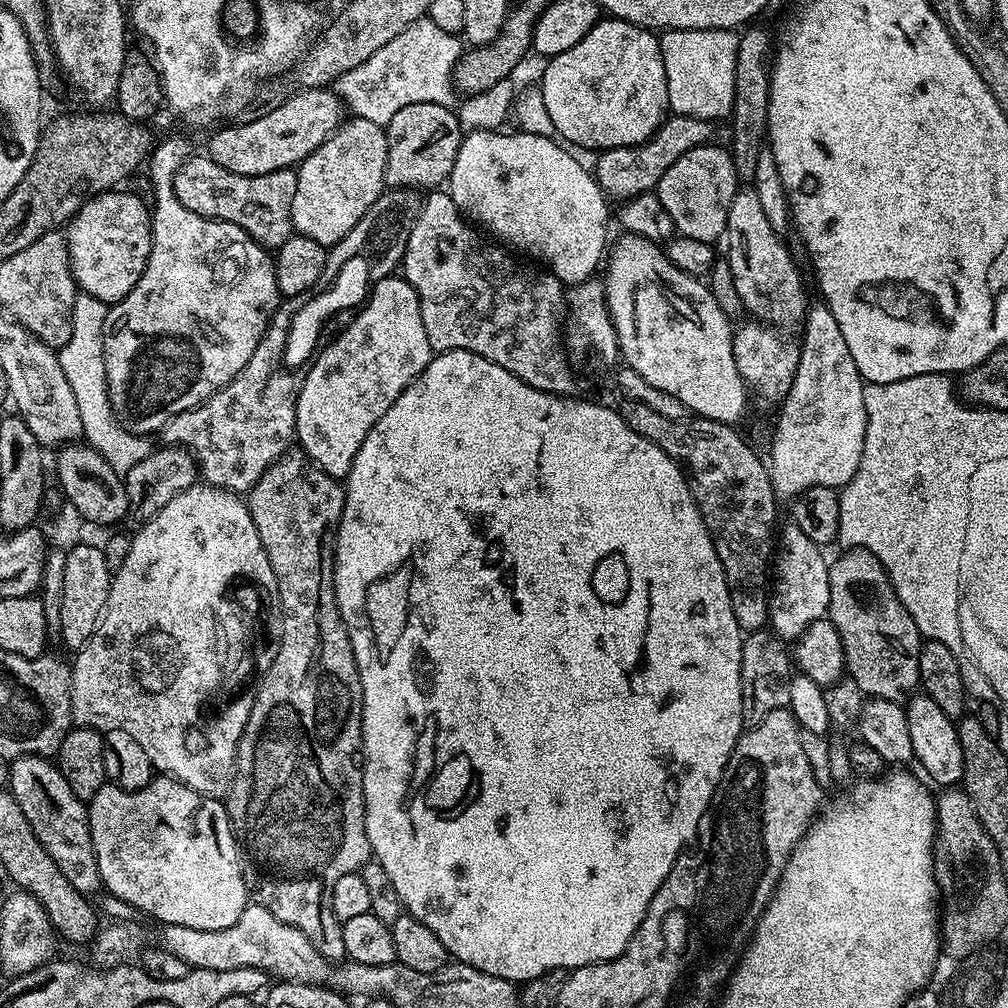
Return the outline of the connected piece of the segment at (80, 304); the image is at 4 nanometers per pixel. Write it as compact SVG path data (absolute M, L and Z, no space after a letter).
M77 293L72 315L70 341L58 350L59 365L70 383L81 415L83 439L96 448L110 468L122 478L152 451L149 439L125 430L113 413L109 402L108 383L105 382L104 322L108 306L92 295Z

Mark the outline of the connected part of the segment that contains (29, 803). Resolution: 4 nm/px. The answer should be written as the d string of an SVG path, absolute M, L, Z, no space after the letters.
M17 756L9 764L12 765L8 768L7 791L12 793L18 806L22 806L22 814L26 814L26 822L30 822L30 830L34 830L38 842L42 842L42 846L46 846L46 854L50 854L50 858L54 858L54 866L58 866L58 870L62 870L66 882L70 882L70 886L74 886L74 890L78 890L84 897L88 898L99 893L102 885L98 874L98 858L94 854L92 835L90 834L88 804L79 800L74 794L74 790L70 790L70 782L66 782L59 767L51 759L42 756Z

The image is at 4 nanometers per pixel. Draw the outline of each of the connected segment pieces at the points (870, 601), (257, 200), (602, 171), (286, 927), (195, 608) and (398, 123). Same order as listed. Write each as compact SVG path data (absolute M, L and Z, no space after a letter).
M850 548L841 551L841 556L831 561L828 577L830 578L830 606L827 619L832 621L838 638L842 638L844 647L844 666L847 675L868 698L886 698L897 702L907 701L917 691L920 682L918 654L922 637L914 618L902 606L898 594L892 589L888 572L874 554L865 548Z
M207 154L187 157L174 174L174 194L186 210L210 220L225 220L243 230L251 240L265 250L275 250L293 235L290 206L294 202L296 174L293 169L283 168L270 174L247 176L234 174Z
M669 115L660 128L646 143L635 147L616 147L603 149L597 156L594 177L603 192L611 199L625 200L638 193L653 191L662 176L689 150L707 144L713 139L715 125L708 120L690 118L688 115Z
M249 903L242 910L238 922L234 922L234 926L226 926L226 930L190 930L190 926L170 924L163 931L164 951L182 958L182 962L186 962L189 968L257 968L280 980L294 980L302 984L324 984L327 981L329 961L314 950L306 936L294 926L274 918L270 910L254 903Z
M193 486L182 490L174 498L170 498L170 502L166 502L166 506L162 506L162 510L158 510L158 514L150 518L150 522L139 525L137 532L140 533L132 536L130 554L126 554L126 562L122 562L122 566L112 577L108 601L104 607L104 615L100 617L100 625L97 626L96 633L75 653L76 661L74 659L71 661L72 722L73 725L94 728L104 734L125 732L144 751L145 758L157 768L155 770L157 773L171 776L173 780L190 786L190 790L198 790L198 794L203 796L224 798L227 797L228 790L232 787L232 777L236 774L236 744L242 738L242 730L246 726L252 707L248 705L248 702L234 704L230 712L226 712L222 720L218 720L212 728L188 728L188 722L196 720L198 708L208 696L236 688L248 670L247 652L244 652L245 645L241 643L245 628L241 627L241 622L236 620L236 616L231 613L228 604L224 604L224 596L220 596L220 592L224 592L224 580L228 580L232 572L244 572L244 576L252 576L252 580L260 580L260 584L268 584L268 588L272 588L274 570L270 566L270 558L266 558L266 550L258 538L258 530L250 518L247 503L237 493L227 492L225 488Z
M416 102L403 106L386 125L388 153L384 183L392 190L436 190L447 181L454 170L460 144L465 133L457 113L446 105L434 102Z

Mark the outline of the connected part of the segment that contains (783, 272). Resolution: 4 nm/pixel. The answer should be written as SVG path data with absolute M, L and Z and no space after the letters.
M741 187L734 202L730 202L727 240L726 259L745 309L755 319L781 330L792 330L795 324L796 327L803 325L808 315L810 297L804 293L804 280L800 277L801 265L791 256L785 237L776 232L774 226L770 226L755 187Z

